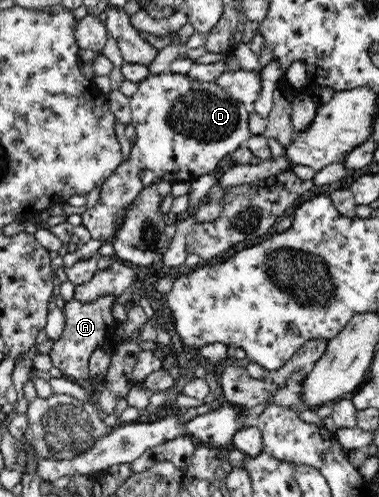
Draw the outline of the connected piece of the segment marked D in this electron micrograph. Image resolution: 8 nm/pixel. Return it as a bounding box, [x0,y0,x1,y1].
[81,72,253,240]

